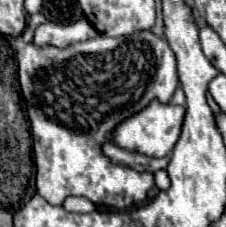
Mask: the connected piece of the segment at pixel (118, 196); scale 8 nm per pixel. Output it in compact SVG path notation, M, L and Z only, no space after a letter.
M137 32L125 38L109 38L99 34L93 40L69 44L65 48L45 46L37 48L27 44L19 50L19 84L21 96L25 100L25 114L31 126L33 138L33 162L35 162L35 186L37 194L43 196L49 204L63 204L67 196L83 196L95 206L125 210L133 204L139 204L147 198L147 192L155 184L151 172L137 172L129 166L113 164L109 156L103 154L103 144L111 140L117 124L135 116L149 102L159 100L163 104L171 102L173 92L179 84L177 80L177 62L169 44L155 36L153 32Z

